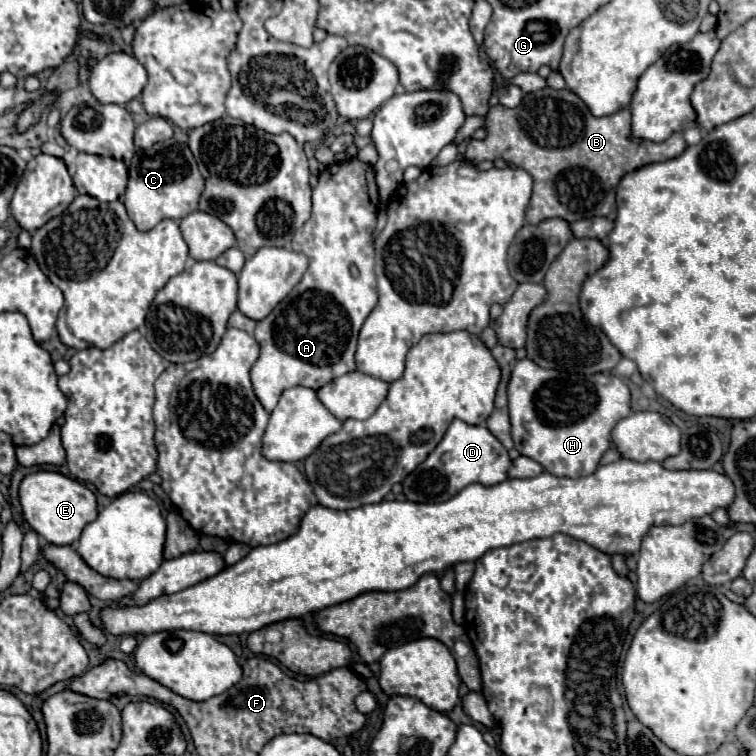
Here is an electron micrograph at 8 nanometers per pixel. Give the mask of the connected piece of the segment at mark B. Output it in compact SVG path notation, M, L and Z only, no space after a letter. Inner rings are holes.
M543 88L531 94L525 94L523 102L517 108L505 108L501 104L491 106L487 114L487 138L477 142L471 140L465 152L465 160L469 164L477 164L481 160L495 160L503 158L517 168L527 170L533 176L535 190L529 202L527 210L527 222L537 224L549 218L563 218L567 222L577 222L583 218L593 218L593 216L607 216L615 208L615 188L621 182L621 178L633 170L639 170L641 166L653 164L653 162L663 162L669 158L679 156L685 150L685 138L681 132L673 132L669 136L669 144L655 144L649 140L633 138L631 136L631 116L629 110L623 108L611 116L595 118L589 108L583 104L583 100L573 94L571 90L553 90L553 88Z

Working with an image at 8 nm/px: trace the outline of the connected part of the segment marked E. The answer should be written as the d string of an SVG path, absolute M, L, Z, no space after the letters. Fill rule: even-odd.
M39 470L27 474L19 486L19 502L23 508L23 518L29 522L29 526L55 546L67 546L75 542L85 524L97 518L95 494L85 484L71 480L59 472Z

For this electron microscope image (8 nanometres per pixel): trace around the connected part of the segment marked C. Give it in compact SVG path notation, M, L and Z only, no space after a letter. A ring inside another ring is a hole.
M175 140L159 142L159 144L151 146L149 150L139 150L133 156L133 160L129 164L129 184L127 184L127 194L125 194L125 208L139 230L151 230L153 226L157 226L157 222L161 222L165 218L181 220L187 214L195 212L199 196L203 192L203 184L205 184L205 180L201 178L197 162L187 144L177 144Z

